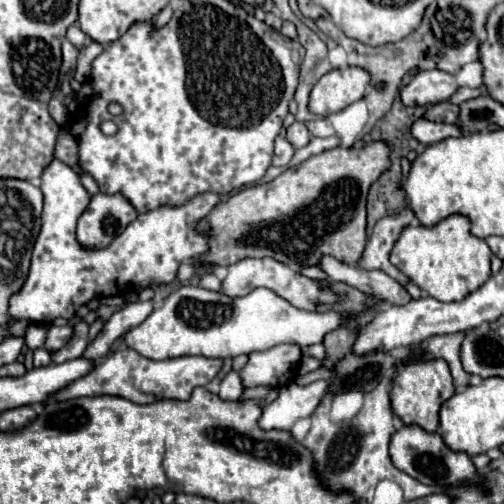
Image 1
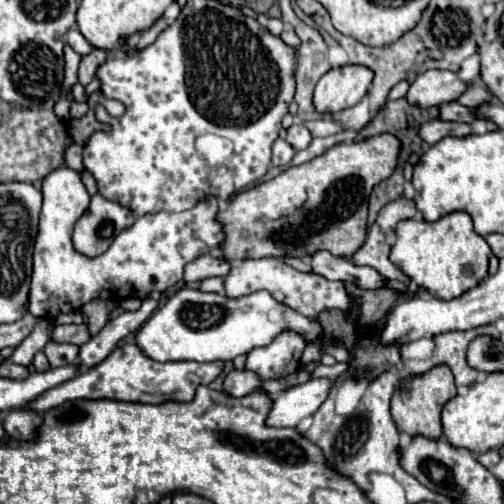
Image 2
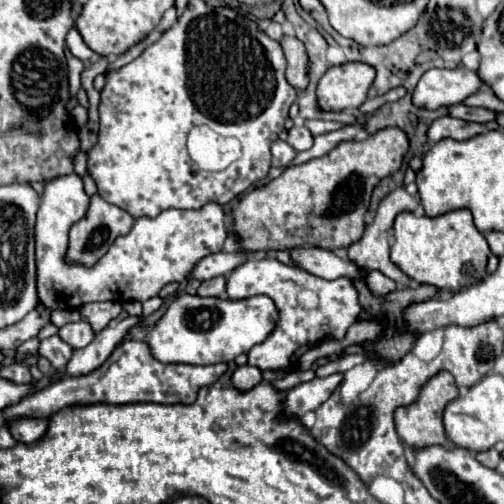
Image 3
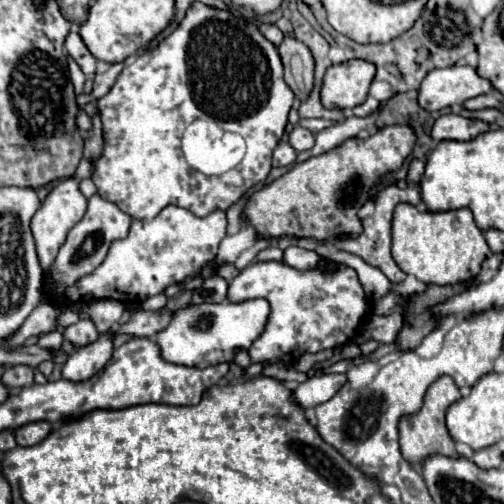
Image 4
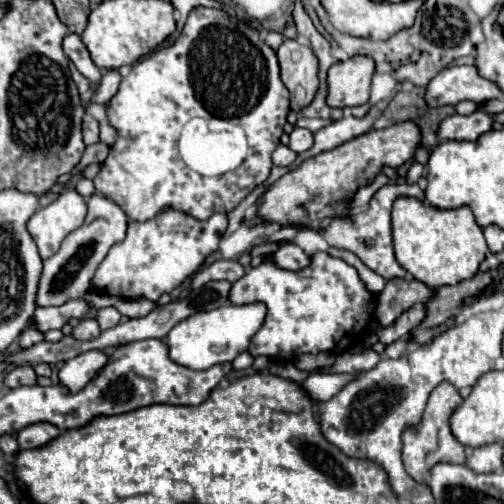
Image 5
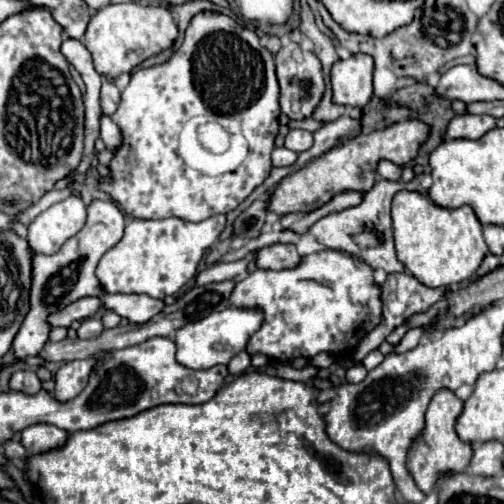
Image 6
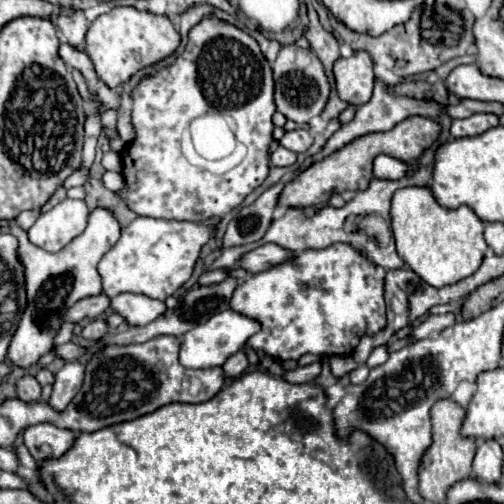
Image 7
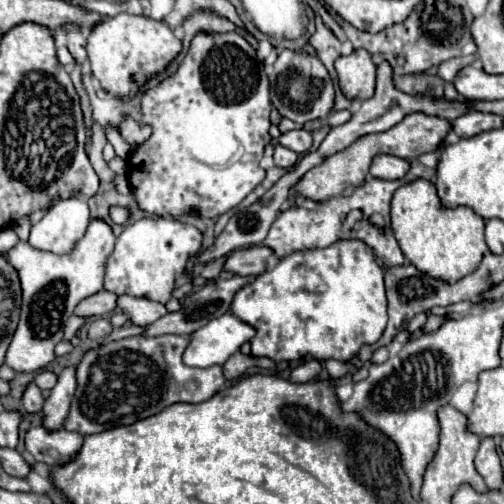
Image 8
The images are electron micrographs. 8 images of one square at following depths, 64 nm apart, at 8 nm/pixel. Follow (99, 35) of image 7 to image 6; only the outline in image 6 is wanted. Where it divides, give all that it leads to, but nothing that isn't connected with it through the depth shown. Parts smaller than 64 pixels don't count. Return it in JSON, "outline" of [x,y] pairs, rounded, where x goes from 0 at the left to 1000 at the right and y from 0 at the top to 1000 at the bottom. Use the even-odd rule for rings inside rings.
{"outline":[[[242,4],[218,8],[179,36],[175,60],[167,67],[167,91],[187,115],[190,143],[222,163],[246,143],[262,143],[290,115],[341,95],[349,75],[353,56],[333,16],[282,16],[270,4]]]}

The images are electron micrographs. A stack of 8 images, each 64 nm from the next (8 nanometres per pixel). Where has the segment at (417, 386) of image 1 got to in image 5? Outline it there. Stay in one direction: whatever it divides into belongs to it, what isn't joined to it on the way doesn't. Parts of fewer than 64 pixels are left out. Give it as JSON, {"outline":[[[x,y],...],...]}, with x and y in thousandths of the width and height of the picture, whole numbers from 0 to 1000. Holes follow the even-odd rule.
{"outline":[[[869,762],[845,802],[837,837],[825,849],[810,849],[802,857],[802,889],[798,889],[798,909],[802,909],[802,929],[806,937],[833,960],[849,956],[849,940],[861,921],[885,917],[885,921],[921,921],[925,917],[925,897],[921,885],[905,873],[905,865],[893,853],[893,825],[901,813],[917,802],[917,790],[897,762]]]}

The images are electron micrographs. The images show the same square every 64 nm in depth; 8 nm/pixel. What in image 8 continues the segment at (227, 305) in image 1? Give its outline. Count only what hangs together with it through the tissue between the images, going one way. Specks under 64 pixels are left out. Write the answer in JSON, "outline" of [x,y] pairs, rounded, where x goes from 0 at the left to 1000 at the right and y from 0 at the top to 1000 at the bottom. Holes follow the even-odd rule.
{"outline":[[[448,619],[444,627],[417,635],[405,651],[377,663],[377,683],[365,694],[365,722],[389,730],[444,722],[504,663],[508,655],[500,647]]]}

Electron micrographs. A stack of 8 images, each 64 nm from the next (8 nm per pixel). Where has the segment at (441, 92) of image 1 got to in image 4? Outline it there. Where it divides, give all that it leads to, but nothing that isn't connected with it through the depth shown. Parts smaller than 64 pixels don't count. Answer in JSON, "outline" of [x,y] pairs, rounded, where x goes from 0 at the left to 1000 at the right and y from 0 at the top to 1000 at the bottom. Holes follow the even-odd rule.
{"outline":[[[893,131],[853,143],[829,187],[837,214],[861,222],[873,214],[913,214],[921,198],[972,187],[980,175],[964,155],[952,155],[937,131]]]}

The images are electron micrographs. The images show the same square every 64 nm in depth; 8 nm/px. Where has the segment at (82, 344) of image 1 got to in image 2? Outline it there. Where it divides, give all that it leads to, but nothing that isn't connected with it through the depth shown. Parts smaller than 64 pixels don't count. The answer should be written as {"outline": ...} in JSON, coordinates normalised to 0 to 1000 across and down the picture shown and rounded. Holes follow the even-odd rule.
{"outline":[[[95,675],[95,683],[87,687],[87,702],[91,702],[99,726],[115,730],[115,726],[147,722],[151,706],[155,706],[155,690],[147,683],[119,683],[119,679]]]}

